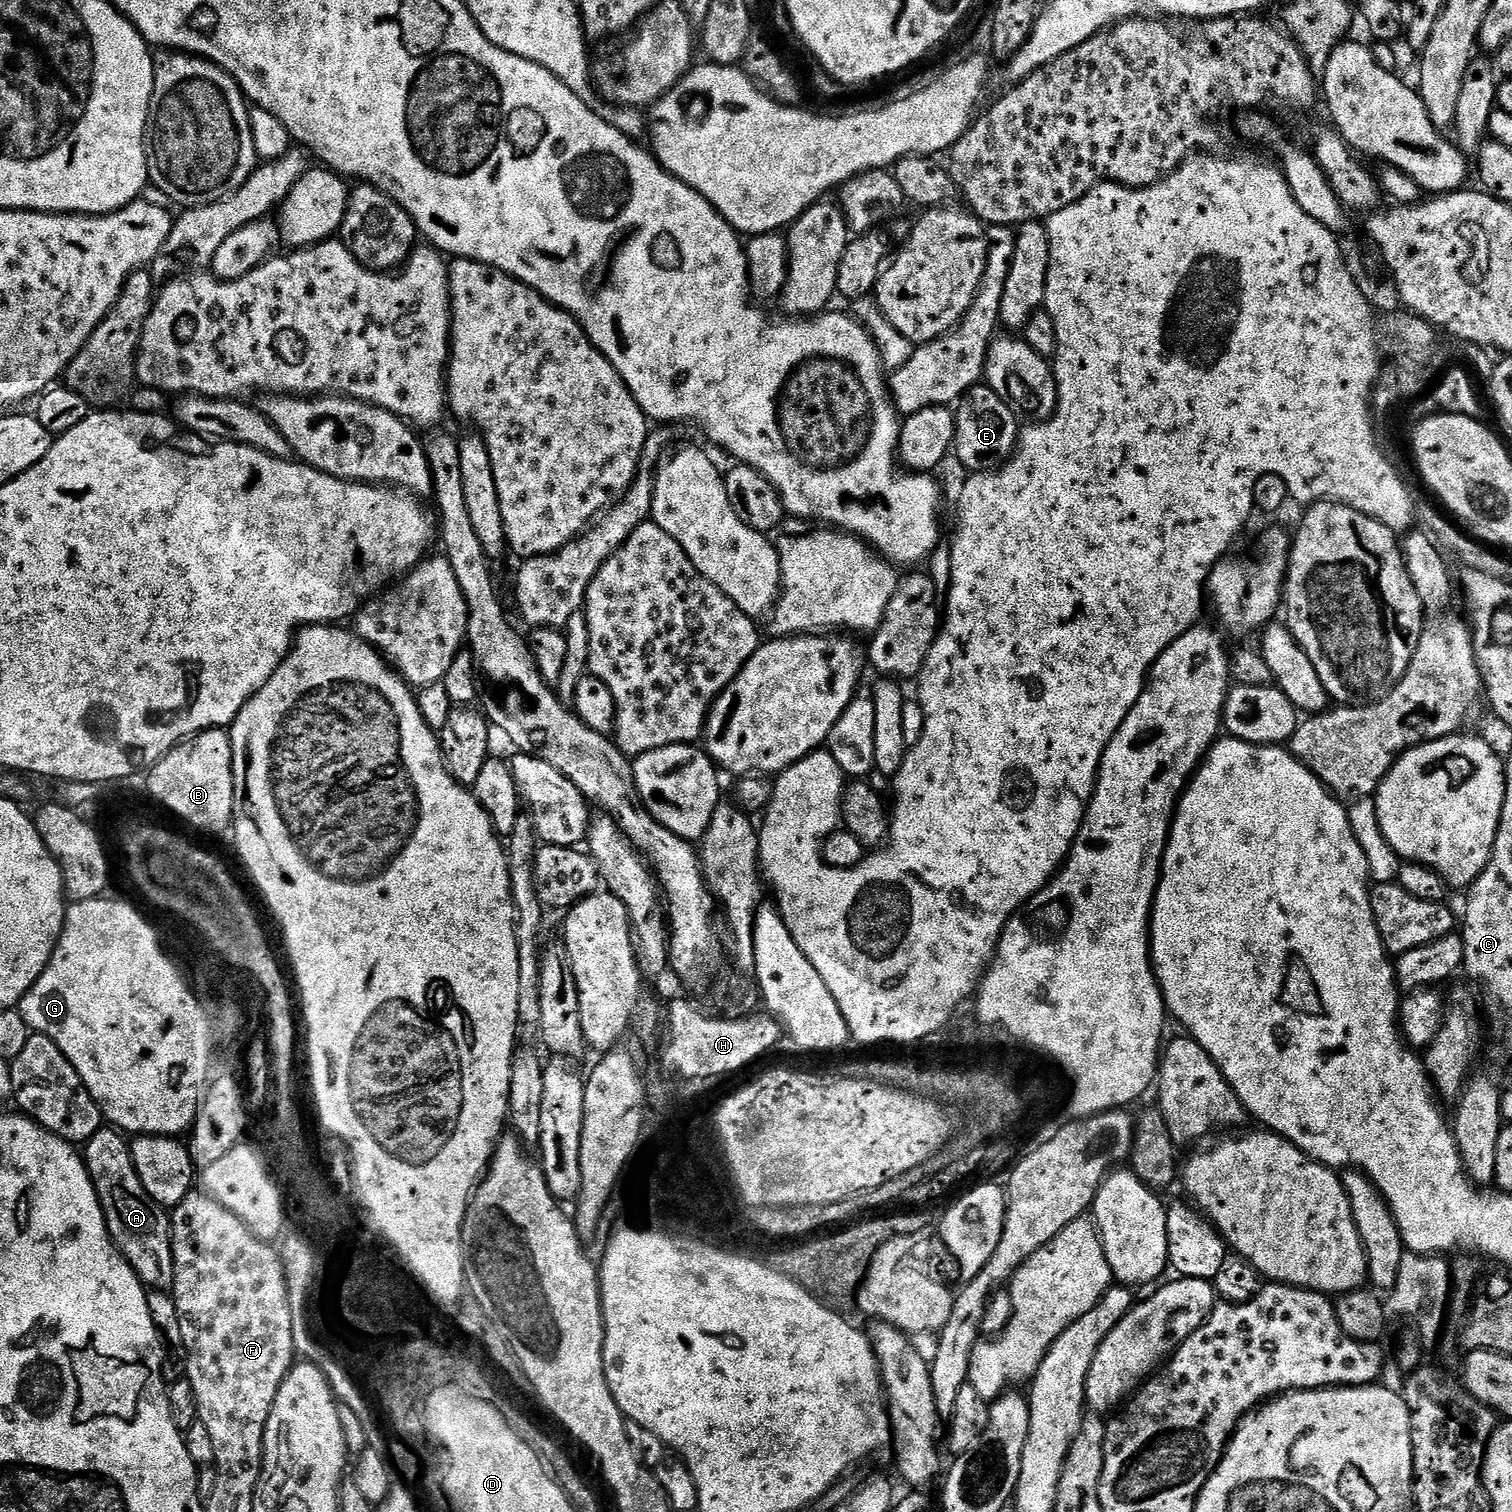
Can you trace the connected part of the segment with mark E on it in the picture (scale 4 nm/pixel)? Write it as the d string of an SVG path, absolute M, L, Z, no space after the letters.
M987 386L971 388L965 396L960 397L954 408L956 417L956 439L954 441L954 456L960 459L969 473L986 472L1005 463L1016 448L1018 435L1018 418Z

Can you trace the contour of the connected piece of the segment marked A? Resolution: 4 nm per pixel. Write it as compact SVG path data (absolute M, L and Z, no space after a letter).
M111 1126L100 1127L88 1139L88 1143L83 1145L82 1155L116 1249L136 1271L136 1276L143 1282L145 1289L168 1292L174 1282L172 1221L165 1208L154 1202L150 1194L146 1194L142 1178L138 1178L138 1170L134 1170L132 1145L126 1139L125 1133Z

